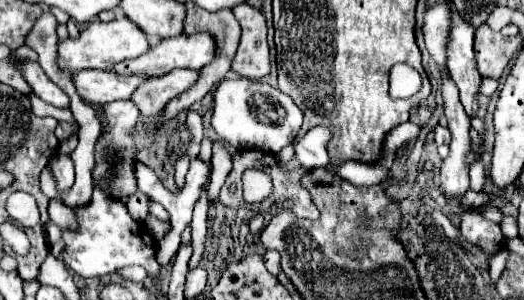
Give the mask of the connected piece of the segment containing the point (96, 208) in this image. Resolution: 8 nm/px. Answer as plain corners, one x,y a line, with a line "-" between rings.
101,189
93,191
93,201
85,209
75,209
77,213
77,231
63,231
67,249
63,261
81,277
103,277
115,273
129,265
141,265
147,269
153,281
159,279
159,263
155,261
155,241
141,223
137,223
129,213
123,201
109,199

